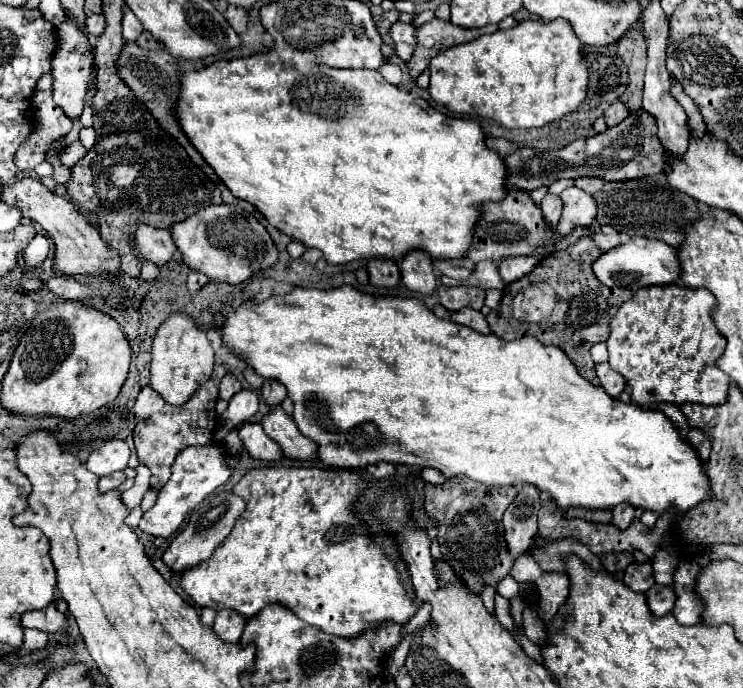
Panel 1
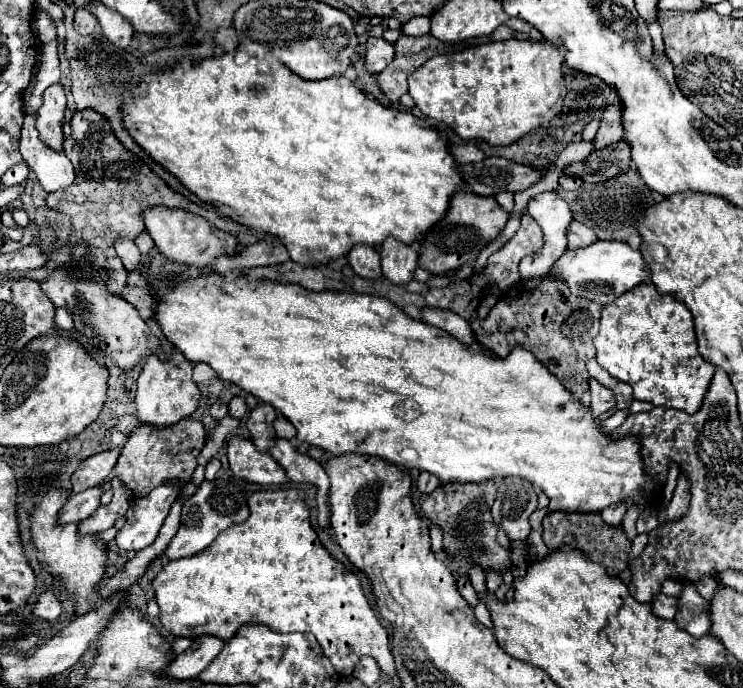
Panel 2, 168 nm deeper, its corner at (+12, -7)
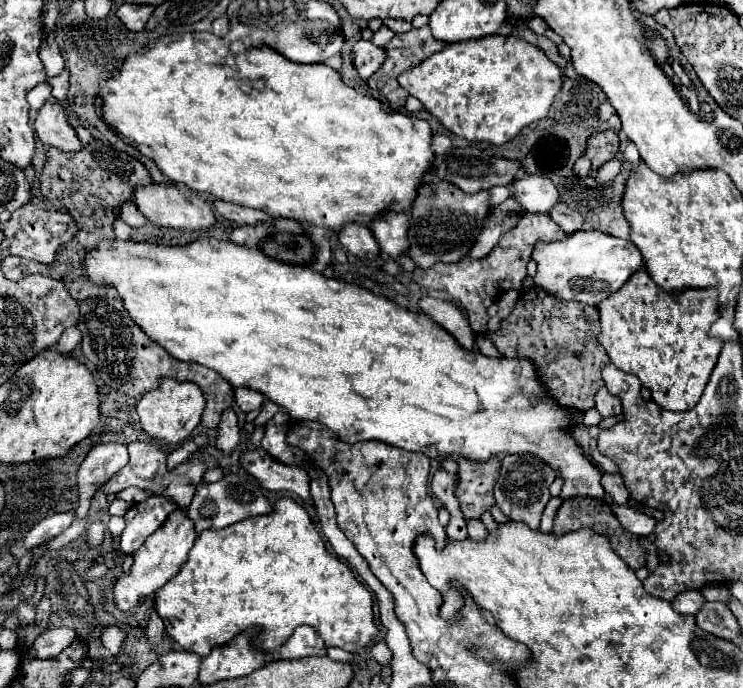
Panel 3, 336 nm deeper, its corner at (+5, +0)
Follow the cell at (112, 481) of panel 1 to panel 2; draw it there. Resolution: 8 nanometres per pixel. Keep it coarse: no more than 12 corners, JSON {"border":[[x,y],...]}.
{"border":[[100,487],[72,495],[56,523],[80,523],[100,507]]}

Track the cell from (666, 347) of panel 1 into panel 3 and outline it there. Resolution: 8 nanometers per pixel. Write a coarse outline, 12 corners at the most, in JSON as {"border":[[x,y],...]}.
{"border":[[645,270],[599,304],[599,344],[661,408],[699,402],[715,292]]}

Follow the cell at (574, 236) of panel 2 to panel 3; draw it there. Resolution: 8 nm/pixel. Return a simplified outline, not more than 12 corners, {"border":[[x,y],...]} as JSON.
{"border":[[559,202],[549,214],[567,234],[585,226],[583,214]]}

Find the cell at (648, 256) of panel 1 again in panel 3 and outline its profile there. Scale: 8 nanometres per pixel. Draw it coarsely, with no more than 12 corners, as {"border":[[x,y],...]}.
{"border":[[579,230],[535,246],[535,284],[599,304],[643,268],[631,240]]}

